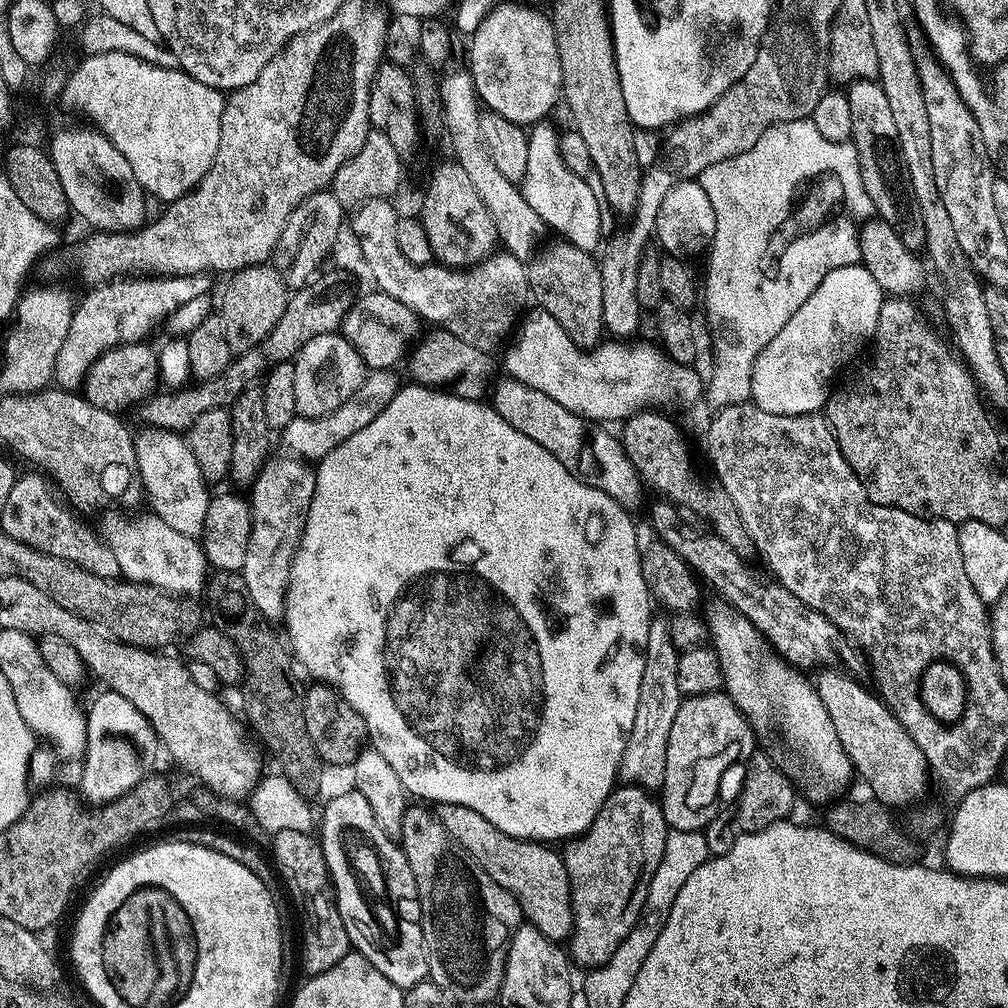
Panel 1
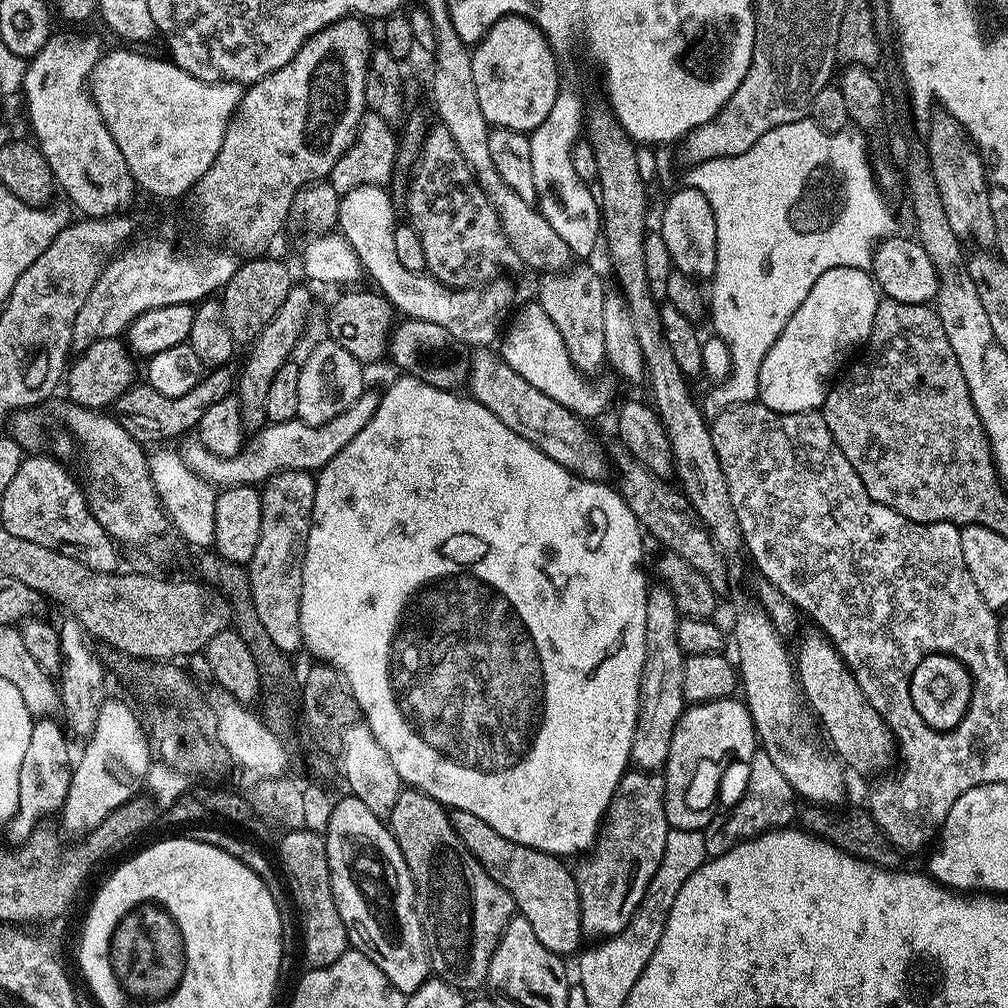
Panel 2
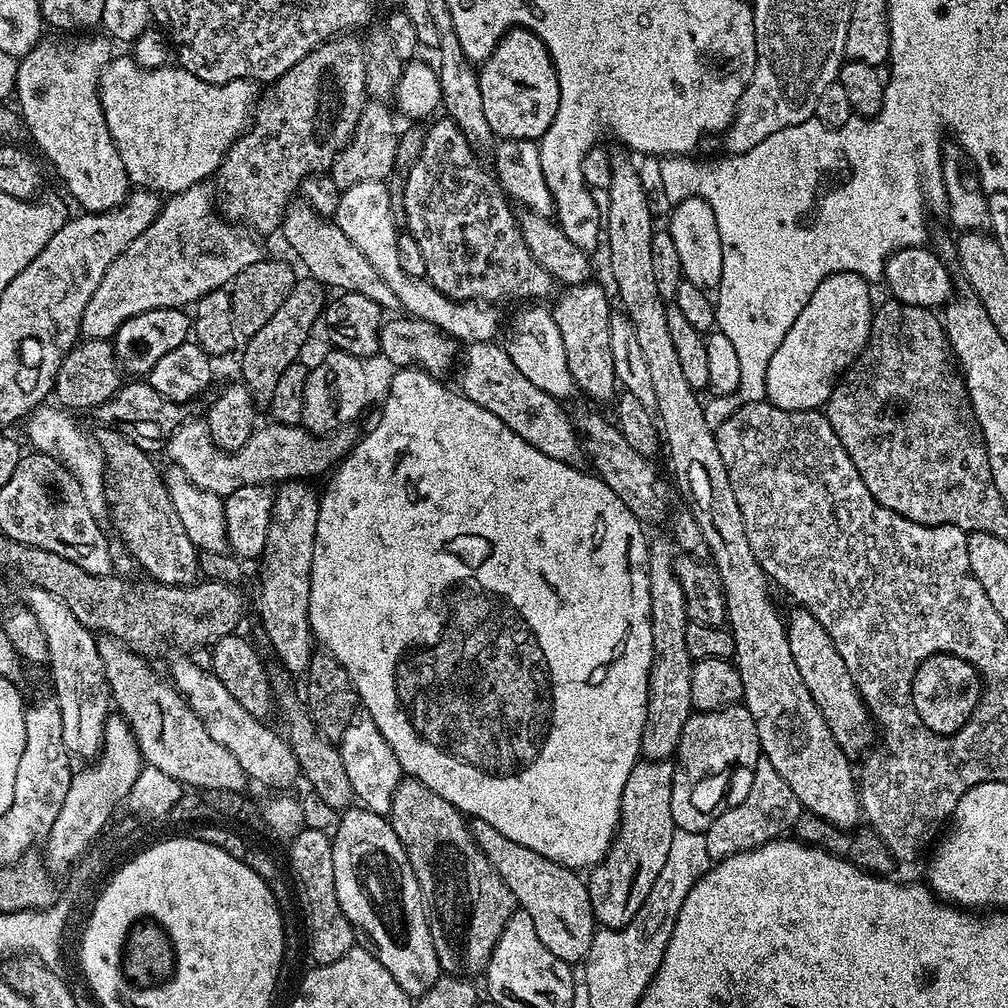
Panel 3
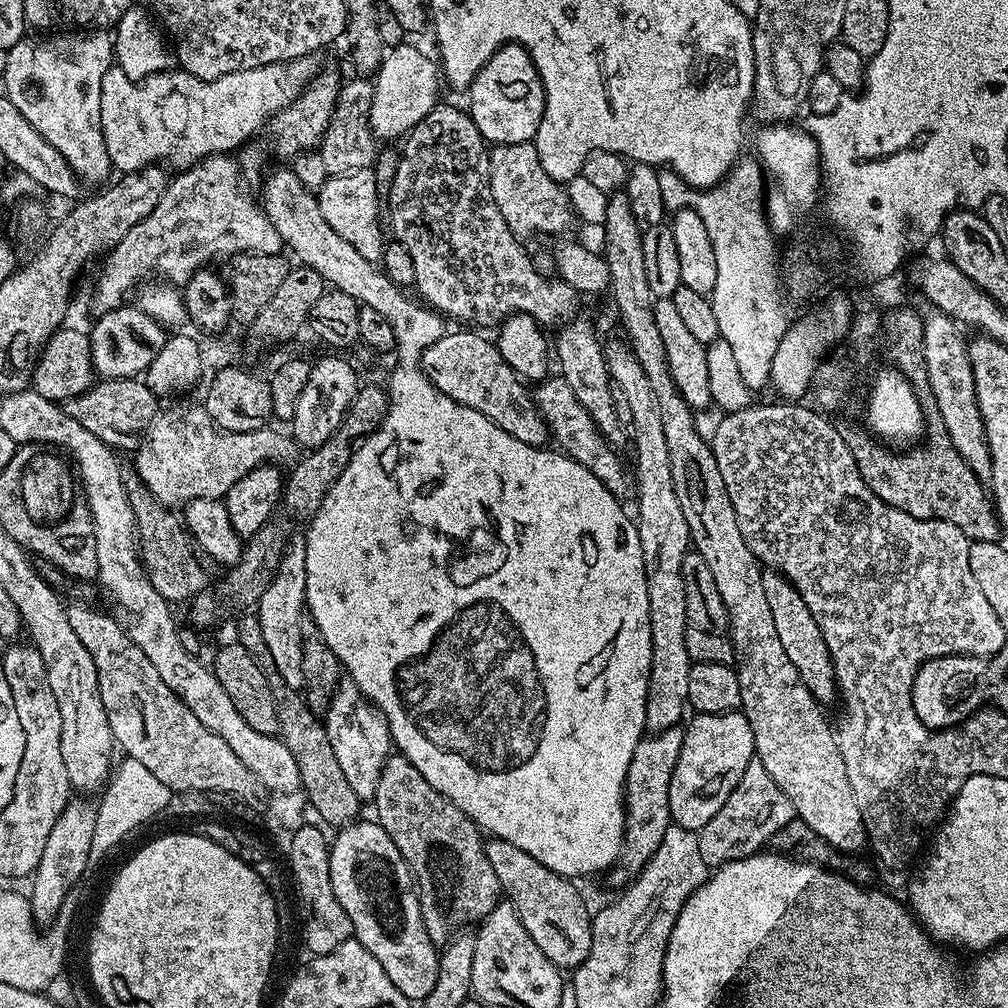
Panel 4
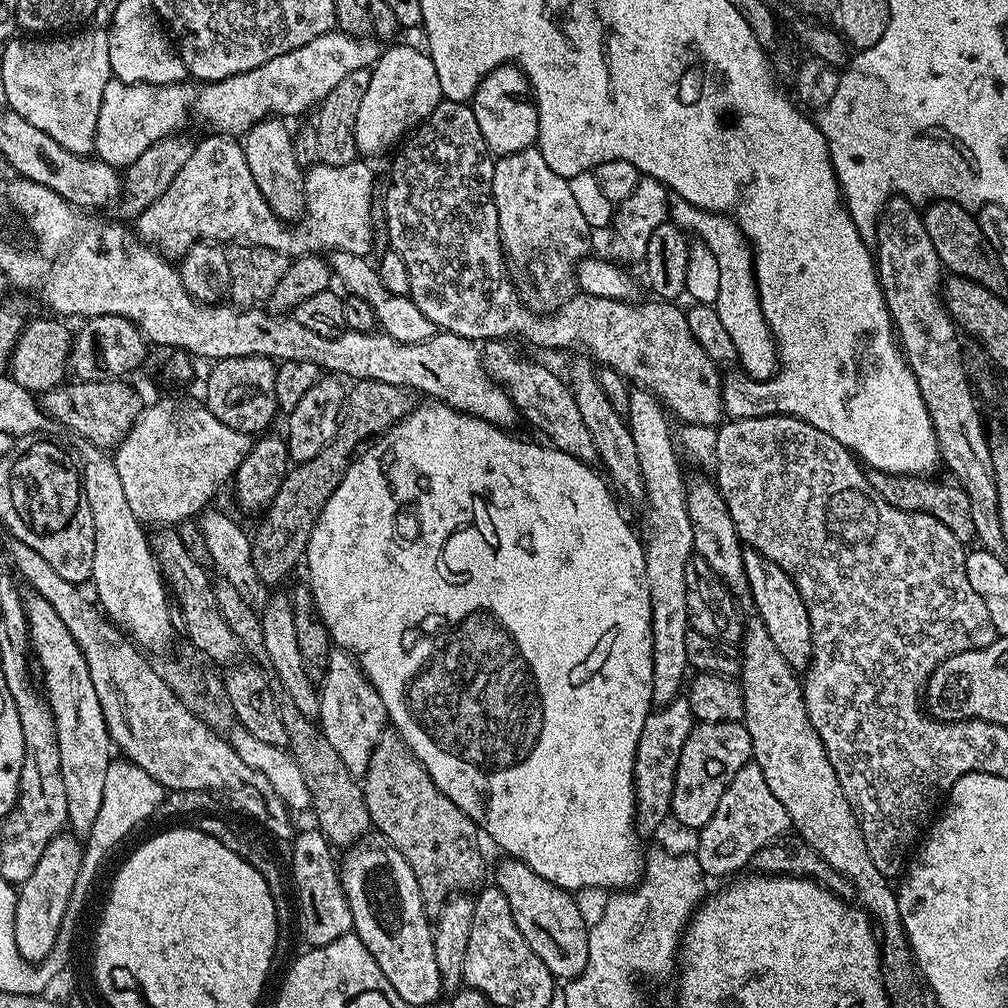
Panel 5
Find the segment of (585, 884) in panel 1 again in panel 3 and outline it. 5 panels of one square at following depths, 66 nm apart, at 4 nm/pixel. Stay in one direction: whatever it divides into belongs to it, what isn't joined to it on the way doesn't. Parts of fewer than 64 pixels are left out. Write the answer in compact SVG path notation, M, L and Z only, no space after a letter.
M637 759L636 765L626 778L626 786L620 795L620 816L612 844L603 860L587 873L588 898L592 907L592 918L597 925L605 928L620 928L633 917L638 906L650 890L650 886L662 862L666 860L666 850L670 848L670 838L674 831L670 794L672 793L672 764L665 760Z

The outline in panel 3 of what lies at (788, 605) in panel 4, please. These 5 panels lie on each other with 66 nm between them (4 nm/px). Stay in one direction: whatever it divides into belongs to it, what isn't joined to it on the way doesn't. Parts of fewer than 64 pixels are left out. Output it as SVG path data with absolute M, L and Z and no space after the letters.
M796 606L793 612L786 616L788 629L788 645L790 654L794 654L794 662L798 666L798 674L802 674L802 682L806 682L809 697L814 698L822 718L826 718L826 726L830 734L838 742L841 753L856 756L868 744L868 731L874 728L874 721L869 715L864 700L860 697L850 670L842 658L840 649L826 634L826 630L810 614L810 610Z

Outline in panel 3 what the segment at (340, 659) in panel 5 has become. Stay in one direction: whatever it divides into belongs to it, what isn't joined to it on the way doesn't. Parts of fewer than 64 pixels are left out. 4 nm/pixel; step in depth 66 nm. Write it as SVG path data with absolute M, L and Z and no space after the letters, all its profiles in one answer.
M370 718L363 719L353 719L338 738L342 766L349 778L353 797L371 812L386 814L392 808L394 790L401 782L402 769L394 750L390 750L375 722Z

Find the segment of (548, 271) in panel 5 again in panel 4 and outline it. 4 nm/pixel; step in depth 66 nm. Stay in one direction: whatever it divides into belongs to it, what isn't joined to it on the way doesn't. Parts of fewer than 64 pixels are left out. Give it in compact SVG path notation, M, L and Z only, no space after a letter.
M535 143L495 145L488 153L488 173L494 202L517 238L525 238L524 236L530 235L531 232L564 232L568 223L573 223L574 213L568 202L567 191L557 180L550 178L546 170L542 170Z

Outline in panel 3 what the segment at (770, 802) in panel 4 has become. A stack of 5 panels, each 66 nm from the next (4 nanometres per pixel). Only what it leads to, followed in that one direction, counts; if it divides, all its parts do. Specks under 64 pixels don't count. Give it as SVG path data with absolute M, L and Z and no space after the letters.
M757 760L751 772L752 785L749 786L748 793L733 808L725 807L703 833L709 861L719 862L725 856L733 856L736 852L757 848L767 840L783 837L787 833L784 831L787 828L789 831L801 814L802 809L794 790L786 786L782 774L778 774L778 770L774 770L768 760Z

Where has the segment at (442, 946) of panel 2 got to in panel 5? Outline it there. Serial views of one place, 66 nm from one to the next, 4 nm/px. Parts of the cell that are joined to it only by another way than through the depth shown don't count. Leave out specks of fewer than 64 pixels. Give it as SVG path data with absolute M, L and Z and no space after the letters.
M395 731L381 732L374 746L374 754L370 754L370 766L364 771L362 787L371 827L376 832L380 831L384 835L381 837L387 843L393 844L398 854L406 858L406 862L410 862L410 870L414 870L414 878L424 895L425 909L439 909L449 896L475 893L485 883L484 856L480 853L481 833L478 831L477 821L470 819L458 806L454 806L454 802L450 802L450 798L446 798L446 794L442 794L438 786L434 786L434 778L430 778L410 746L406 746L406 742Z

